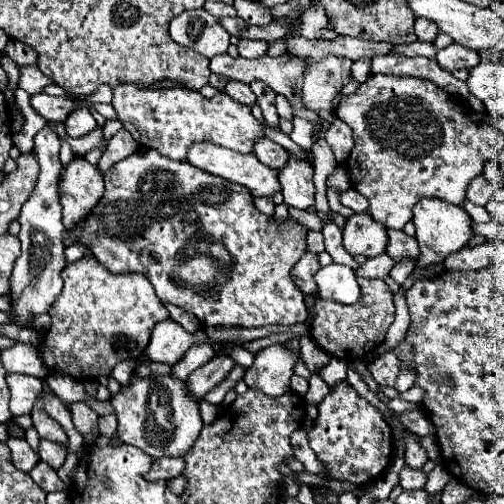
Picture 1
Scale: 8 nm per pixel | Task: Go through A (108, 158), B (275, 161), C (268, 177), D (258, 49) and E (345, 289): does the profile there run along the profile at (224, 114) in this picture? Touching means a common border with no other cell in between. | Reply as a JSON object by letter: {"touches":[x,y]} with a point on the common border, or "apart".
{"A":{"touches":[135,140]},"B":{"touches":[255,142]},"C":{"touches":[216,144]},"D":"apart","E":"apart"}

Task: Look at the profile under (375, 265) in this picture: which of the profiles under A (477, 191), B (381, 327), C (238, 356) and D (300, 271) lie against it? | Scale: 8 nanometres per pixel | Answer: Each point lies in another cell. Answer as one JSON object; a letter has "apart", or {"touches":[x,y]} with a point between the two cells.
{"A":"apart","B":{"touches":[371,277]},"C":"apart","D":"apart"}

